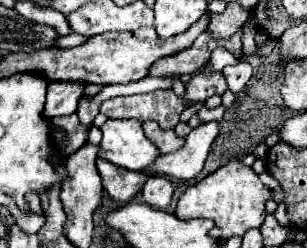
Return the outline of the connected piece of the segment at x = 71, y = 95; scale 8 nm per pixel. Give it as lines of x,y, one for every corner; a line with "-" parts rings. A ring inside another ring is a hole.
50,83
44,115
58,117
58,115
72,115
76,111
76,101
84,95
86,83

